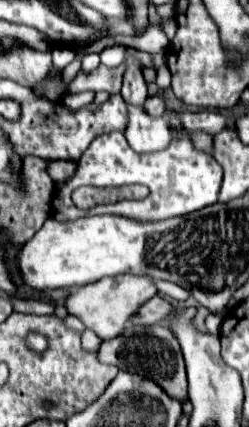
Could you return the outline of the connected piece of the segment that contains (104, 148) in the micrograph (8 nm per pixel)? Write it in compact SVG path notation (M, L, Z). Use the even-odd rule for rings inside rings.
M212 110L200 112L180 112L182 132L172 130L172 142L168 148L152 154L138 154L130 146L126 146L126 138L122 132L108 132L96 136L92 144L80 158L78 170L68 180L64 190L54 192L52 198L52 218L56 220L76 220L94 214L118 214L134 220L164 220L172 216L184 216L188 212L196 212L216 202L222 184L222 168L220 164L206 152L200 152L192 144L192 136L196 132L206 132L210 136L228 128L226 116ZM124 184L144 184L150 188L150 194L144 200L122 200L118 204L100 204L90 210L78 210L72 202L72 190L78 186L124 186Z

